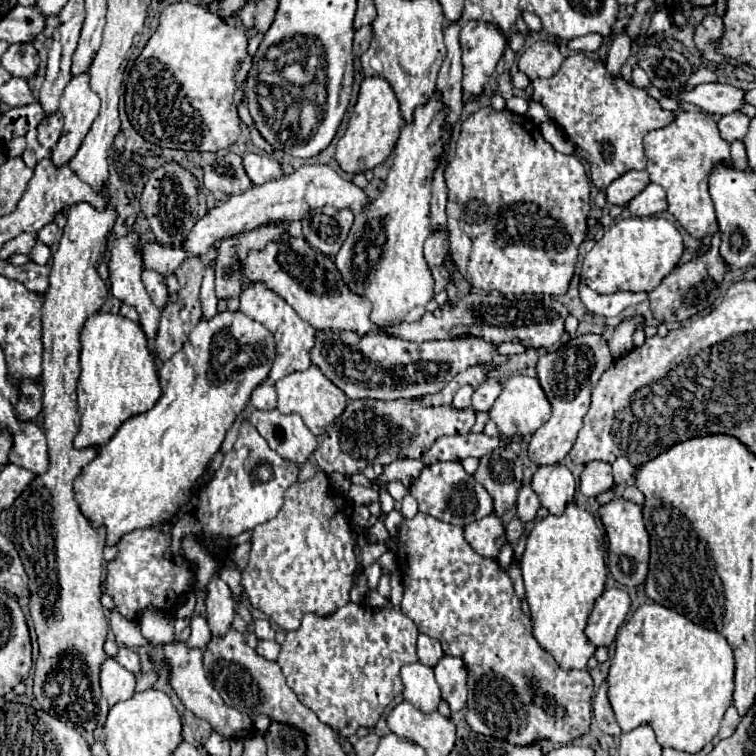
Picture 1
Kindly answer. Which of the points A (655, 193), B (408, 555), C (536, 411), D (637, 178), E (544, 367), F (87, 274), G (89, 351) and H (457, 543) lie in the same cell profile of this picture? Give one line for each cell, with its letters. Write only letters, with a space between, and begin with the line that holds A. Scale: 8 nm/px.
A
B H
C
D
E
F
G

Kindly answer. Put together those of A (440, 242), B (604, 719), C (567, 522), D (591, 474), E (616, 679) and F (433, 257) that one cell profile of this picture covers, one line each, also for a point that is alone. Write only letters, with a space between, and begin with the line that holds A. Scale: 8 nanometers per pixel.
A F
B
C
D
E

